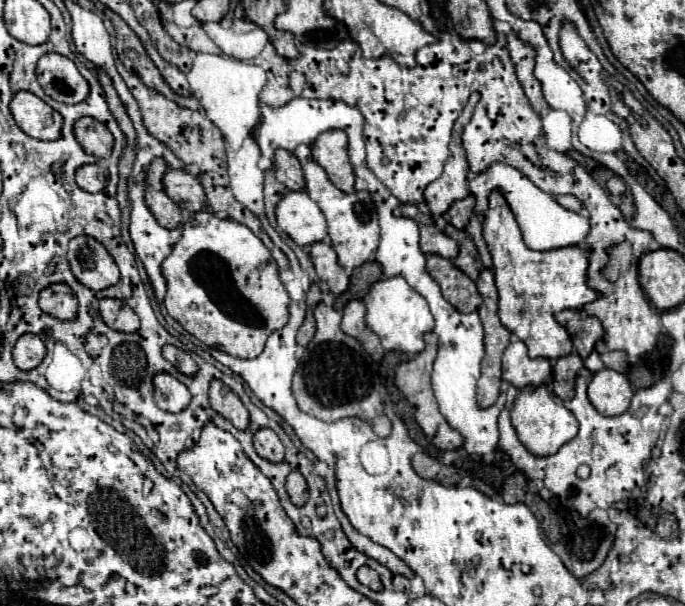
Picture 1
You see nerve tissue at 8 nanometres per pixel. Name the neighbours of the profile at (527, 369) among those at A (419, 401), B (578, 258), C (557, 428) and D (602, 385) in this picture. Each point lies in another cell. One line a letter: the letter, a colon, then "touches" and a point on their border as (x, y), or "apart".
A: apart
B: touches (527, 351)
C: touches (533, 386)
D: apart

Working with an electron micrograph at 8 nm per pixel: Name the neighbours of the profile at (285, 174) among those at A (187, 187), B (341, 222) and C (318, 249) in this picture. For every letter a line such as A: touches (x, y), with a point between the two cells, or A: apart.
A: apart
B: touches (304, 177)
C: apart

